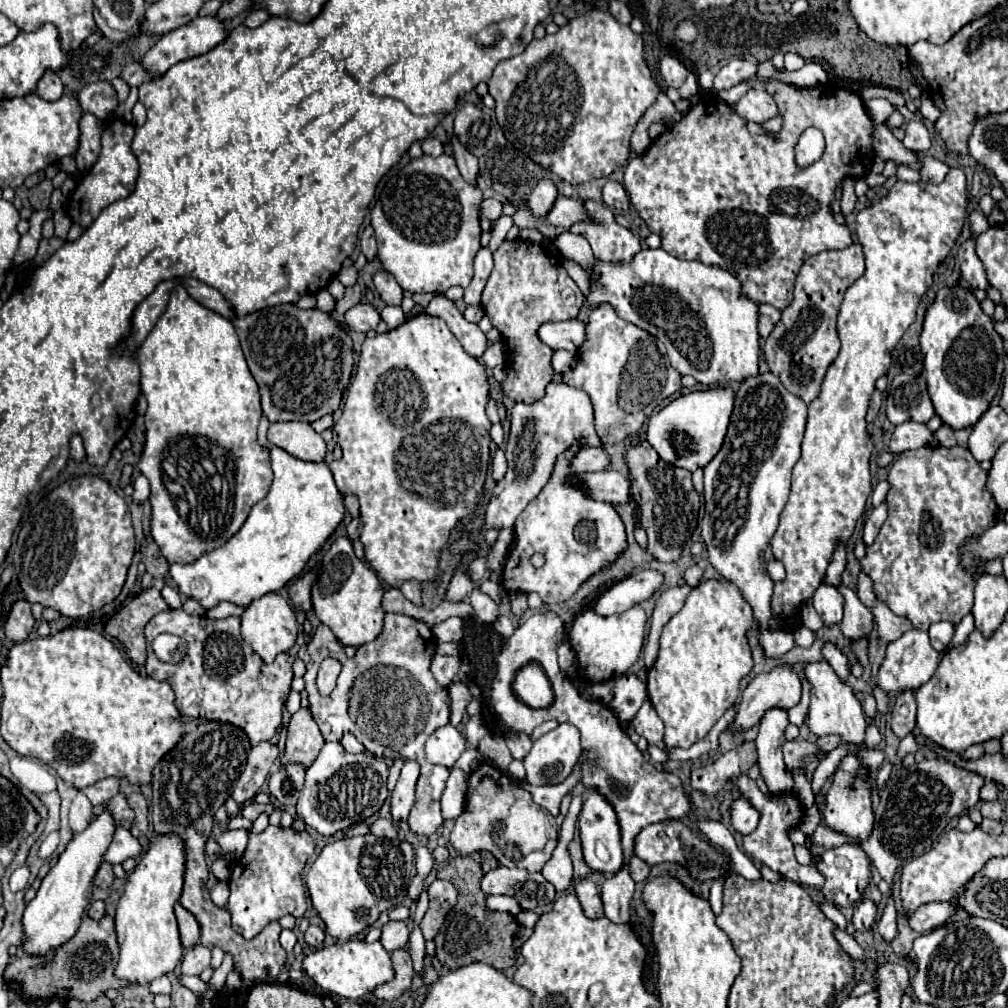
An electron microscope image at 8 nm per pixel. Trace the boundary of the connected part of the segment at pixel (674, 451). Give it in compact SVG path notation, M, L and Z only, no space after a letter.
M730 387L692 391L688 395L680 395L662 411L650 417L648 443L656 449L662 461L674 467L682 467L690 473L694 473L696 469L704 469L720 451L733 407L734 391Z

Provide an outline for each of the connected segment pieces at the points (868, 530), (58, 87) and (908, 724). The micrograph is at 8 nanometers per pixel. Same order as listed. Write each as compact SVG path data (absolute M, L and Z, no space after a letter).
M882 501L878 507L874 507L874 511L870 513L866 523L864 523L863 541L866 545L872 545L880 530L879 528L886 521L886 515L888 515L888 503Z
M46 73L40 81L38 81L38 89L36 93L44 99L44 101L58 101L64 95L64 85L60 81L60 77L56 73Z
M906 691L904 695L900 695L896 699L890 725L892 725L892 731L896 733L898 739L904 739L908 733L914 731L914 727L916 727L916 701L910 691Z

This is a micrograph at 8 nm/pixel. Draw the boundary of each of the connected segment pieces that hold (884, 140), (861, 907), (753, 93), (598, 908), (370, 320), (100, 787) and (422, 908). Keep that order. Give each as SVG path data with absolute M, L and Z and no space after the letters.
M874 123L874 127L872 127L872 149L884 161L892 159L892 161L906 163L914 169L920 169L916 155L910 149L906 149L884 123Z
M868 899L860 901L854 907L852 923L854 923L856 931L868 931L868 929L872 929L874 923L876 923L876 905L872 901L868 901Z
M754 87L750 89L736 105L734 109L748 121L754 123L766 123L772 117L778 117L778 105L774 101L774 97L762 89L762 87Z
M580 879L574 885L574 891L580 899L580 905L582 905L586 917L590 917L590 919L604 917L604 905L602 905L602 899L600 899L600 893L590 879Z
M360 303L346 311L346 323L360 333L366 333L370 329L376 329L380 323L380 313L370 303Z
M104 779L104 781L98 781L98 783L82 789L82 793L90 799L92 805L100 805L118 793L118 783L120 781L116 781L116 779Z
M424 889L422 891L422 895L420 895L420 899L418 899L418 903L416 903L416 913L414 913L414 925L418 925L422 919L424 919L424 915L426 915L426 911L428 911L428 905L430 905L430 899L428 899L428 889Z

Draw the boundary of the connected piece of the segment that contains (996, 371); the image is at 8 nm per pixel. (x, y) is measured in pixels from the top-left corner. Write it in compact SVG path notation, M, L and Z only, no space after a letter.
M954 285L940 289L934 303L926 311L920 335L924 355L924 375L936 415L952 429L966 429L988 411L1004 371L1004 343L994 329L972 289Z

